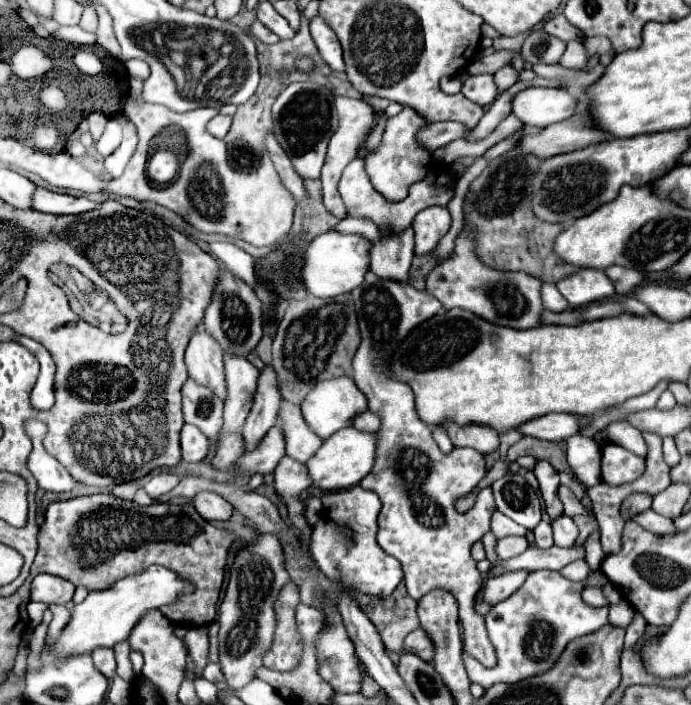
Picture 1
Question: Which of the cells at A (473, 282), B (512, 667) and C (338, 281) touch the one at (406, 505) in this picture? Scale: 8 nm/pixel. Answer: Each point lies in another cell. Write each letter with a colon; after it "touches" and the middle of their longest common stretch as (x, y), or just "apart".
A: touches (435, 297)
B: touches (493, 647)
C: touches (361, 282)

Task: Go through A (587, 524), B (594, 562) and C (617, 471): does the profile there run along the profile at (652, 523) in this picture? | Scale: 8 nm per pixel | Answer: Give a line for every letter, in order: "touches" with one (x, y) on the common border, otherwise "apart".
A: apart
B: apart
C: apart

